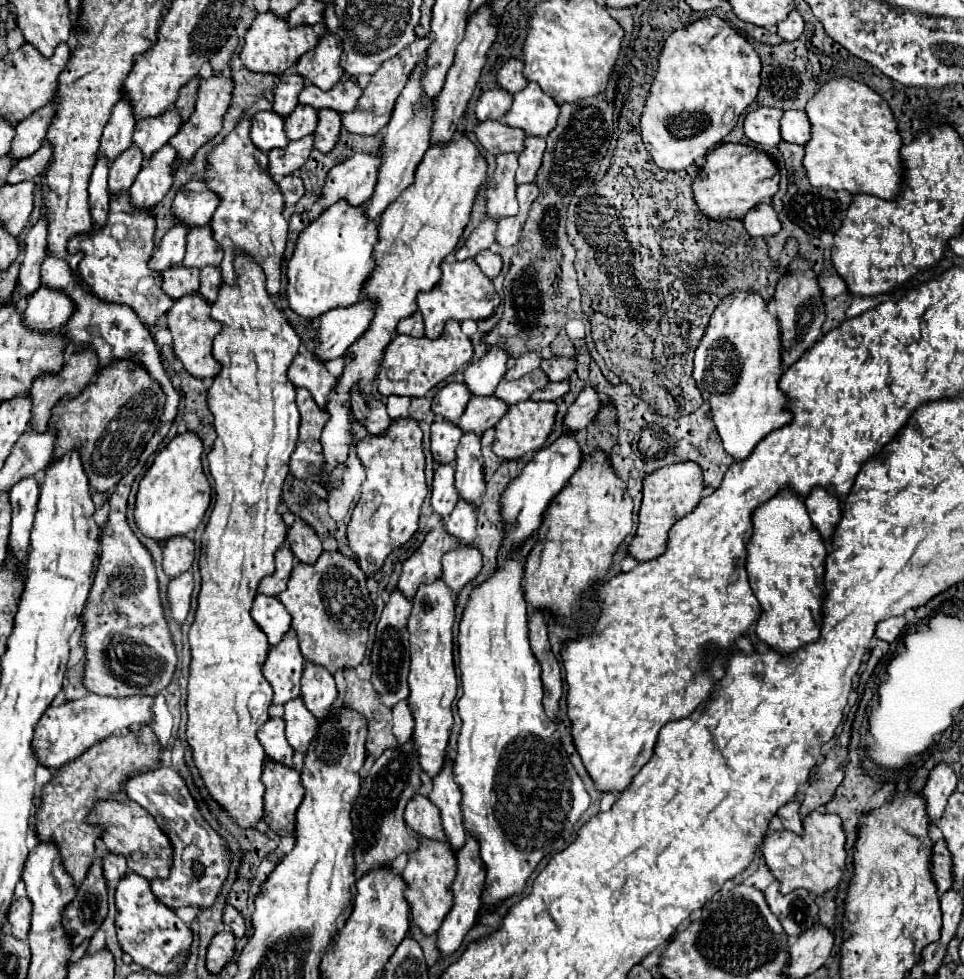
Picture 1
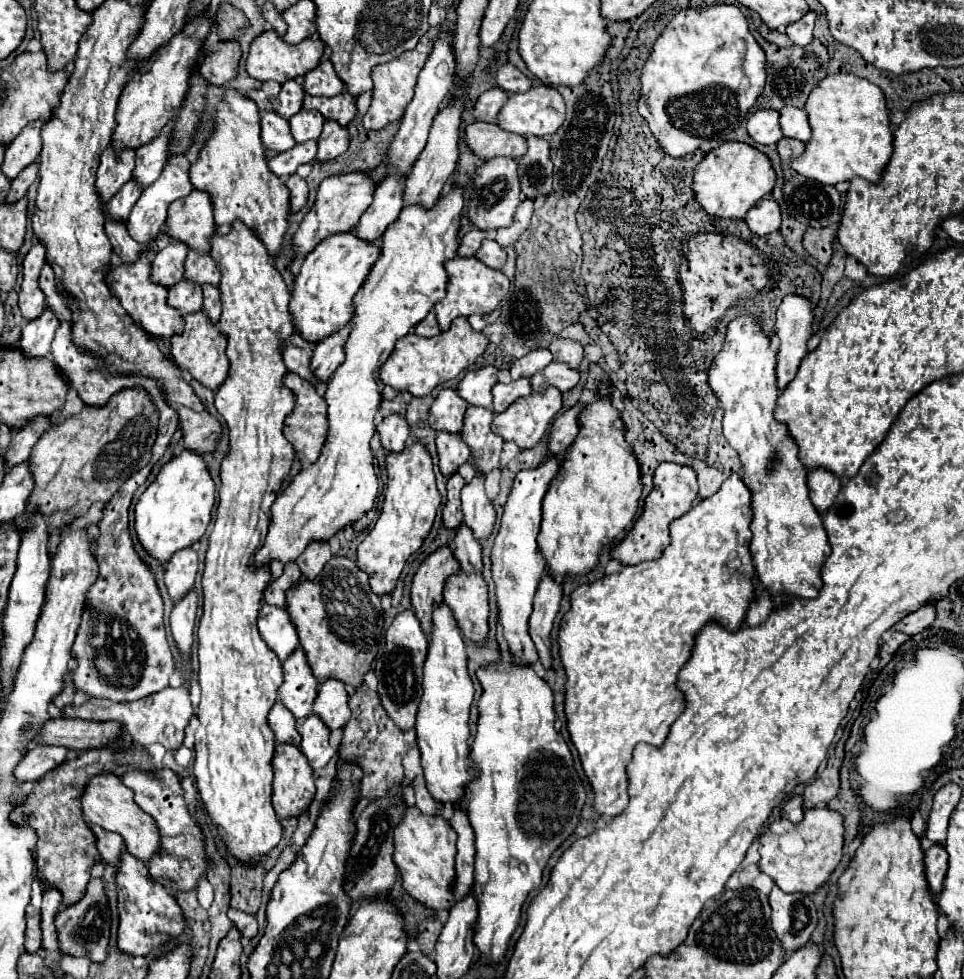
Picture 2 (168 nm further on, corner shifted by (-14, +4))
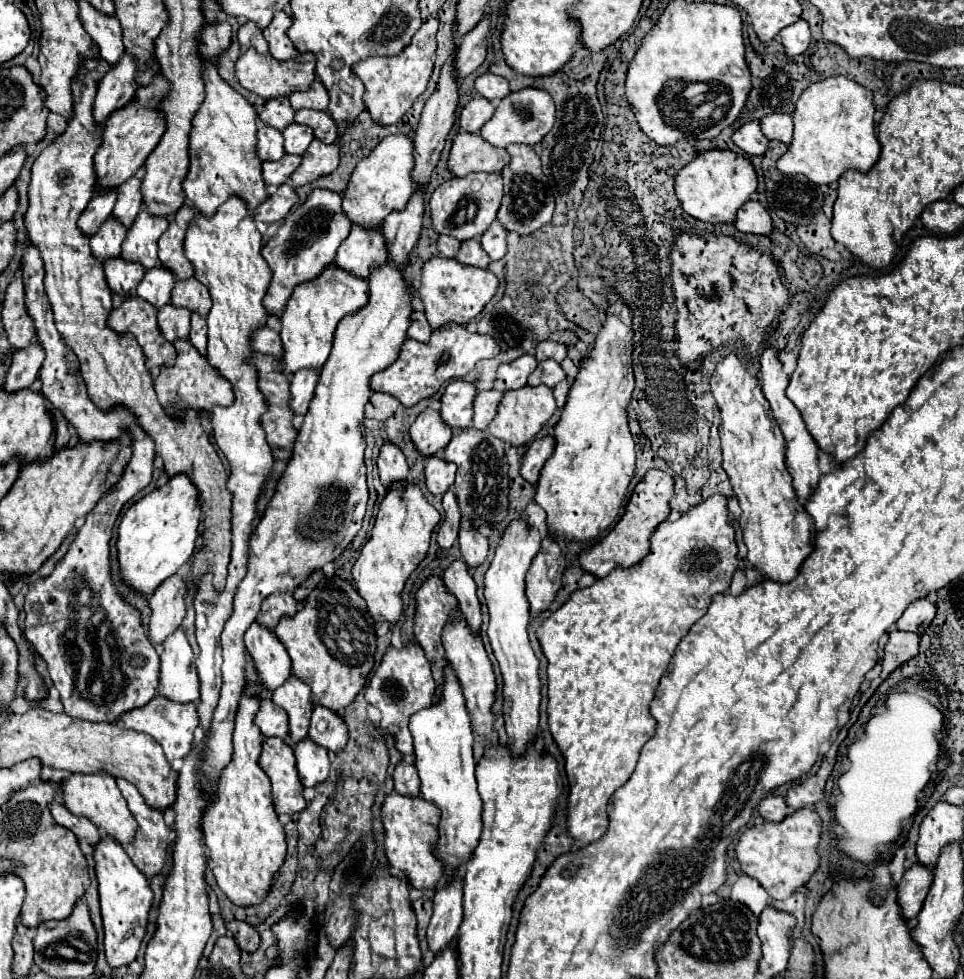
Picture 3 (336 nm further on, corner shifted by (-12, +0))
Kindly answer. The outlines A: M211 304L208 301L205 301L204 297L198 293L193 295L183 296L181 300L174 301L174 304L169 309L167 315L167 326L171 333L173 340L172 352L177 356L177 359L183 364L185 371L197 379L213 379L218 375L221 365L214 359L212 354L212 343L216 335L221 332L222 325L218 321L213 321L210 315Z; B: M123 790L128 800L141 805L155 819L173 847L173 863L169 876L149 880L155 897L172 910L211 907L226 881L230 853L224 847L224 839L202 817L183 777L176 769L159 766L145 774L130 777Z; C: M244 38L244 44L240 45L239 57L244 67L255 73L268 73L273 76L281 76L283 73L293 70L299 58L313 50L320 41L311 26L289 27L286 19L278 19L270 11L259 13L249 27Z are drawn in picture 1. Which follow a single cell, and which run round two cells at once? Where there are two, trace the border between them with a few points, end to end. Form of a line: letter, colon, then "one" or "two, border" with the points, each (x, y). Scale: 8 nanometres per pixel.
A: one
B: one
C: one

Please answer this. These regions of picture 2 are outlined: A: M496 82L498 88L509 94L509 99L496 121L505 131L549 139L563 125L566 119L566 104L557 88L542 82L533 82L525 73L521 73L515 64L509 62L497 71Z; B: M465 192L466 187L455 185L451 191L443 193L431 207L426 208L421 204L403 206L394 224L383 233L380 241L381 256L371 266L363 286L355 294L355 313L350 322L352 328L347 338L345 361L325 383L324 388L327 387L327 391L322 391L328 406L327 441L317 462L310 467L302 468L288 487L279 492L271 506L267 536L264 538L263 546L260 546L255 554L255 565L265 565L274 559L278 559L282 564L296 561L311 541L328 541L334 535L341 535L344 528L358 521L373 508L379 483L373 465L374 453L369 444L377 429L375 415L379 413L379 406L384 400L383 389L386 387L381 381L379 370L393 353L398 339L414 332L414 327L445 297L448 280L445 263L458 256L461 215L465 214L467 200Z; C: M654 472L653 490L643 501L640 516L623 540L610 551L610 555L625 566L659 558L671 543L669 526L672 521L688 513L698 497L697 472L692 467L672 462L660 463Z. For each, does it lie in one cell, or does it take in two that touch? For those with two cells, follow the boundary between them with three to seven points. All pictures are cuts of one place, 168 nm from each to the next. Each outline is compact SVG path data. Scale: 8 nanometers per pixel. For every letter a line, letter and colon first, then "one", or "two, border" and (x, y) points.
A: two, border (535, 82), (525, 92), (509, 94)
B: one
C: one

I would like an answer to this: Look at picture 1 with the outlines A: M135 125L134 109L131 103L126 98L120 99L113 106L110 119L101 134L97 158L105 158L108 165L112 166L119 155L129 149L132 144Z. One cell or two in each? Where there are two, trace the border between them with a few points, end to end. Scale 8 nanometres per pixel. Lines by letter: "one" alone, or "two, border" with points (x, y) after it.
A: one

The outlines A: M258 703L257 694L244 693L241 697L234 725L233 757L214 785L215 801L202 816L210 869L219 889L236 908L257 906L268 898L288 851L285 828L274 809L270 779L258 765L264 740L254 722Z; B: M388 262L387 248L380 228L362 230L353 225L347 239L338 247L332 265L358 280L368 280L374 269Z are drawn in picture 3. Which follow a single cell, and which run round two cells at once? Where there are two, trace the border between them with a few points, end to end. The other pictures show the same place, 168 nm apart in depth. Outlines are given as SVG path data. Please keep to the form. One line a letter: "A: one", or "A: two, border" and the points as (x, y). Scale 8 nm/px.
A: one
B: one

